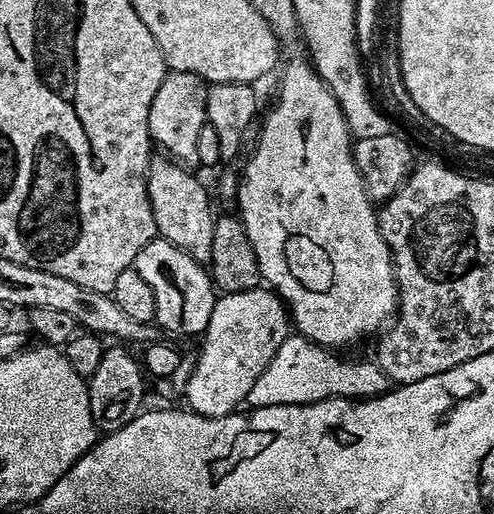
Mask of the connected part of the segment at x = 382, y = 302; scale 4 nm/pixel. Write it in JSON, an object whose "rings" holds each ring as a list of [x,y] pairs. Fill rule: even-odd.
{"rings":[[[300,55],[294,56],[293,59],[286,59],[282,63],[284,73],[280,77],[280,92],[276,95],[276,104],[269,109],[264,124],[262,124],[263,119],[259,124],[259,127],[261,126],[260,144],[253,151],[252,157],[244,169],[244,176],[241,174],[238,179],[236,194],[236,201],[240,205],[238,218],[244,223],[246,237],[250,237],[250,245],[254,245],[261,280],[283,299],[295,330],[319,347],[340,349],[336,347],[344,347],[347,343],[356,343],[359,339],[366,338],[367,335],[373,334],[372,336],[375,336],[395,316],[398,310],[396,269],[392,266],[392,251],[386,245],[386,241],[380,232],[377,208],[369,199],[368,191],[358,173],[358,165],[354,154],[354,136],[348,131],[346,117],[342,113],[334,93],[330,93],[330,89],[322,81],[322,77],[305,56],[304,59]]]}

